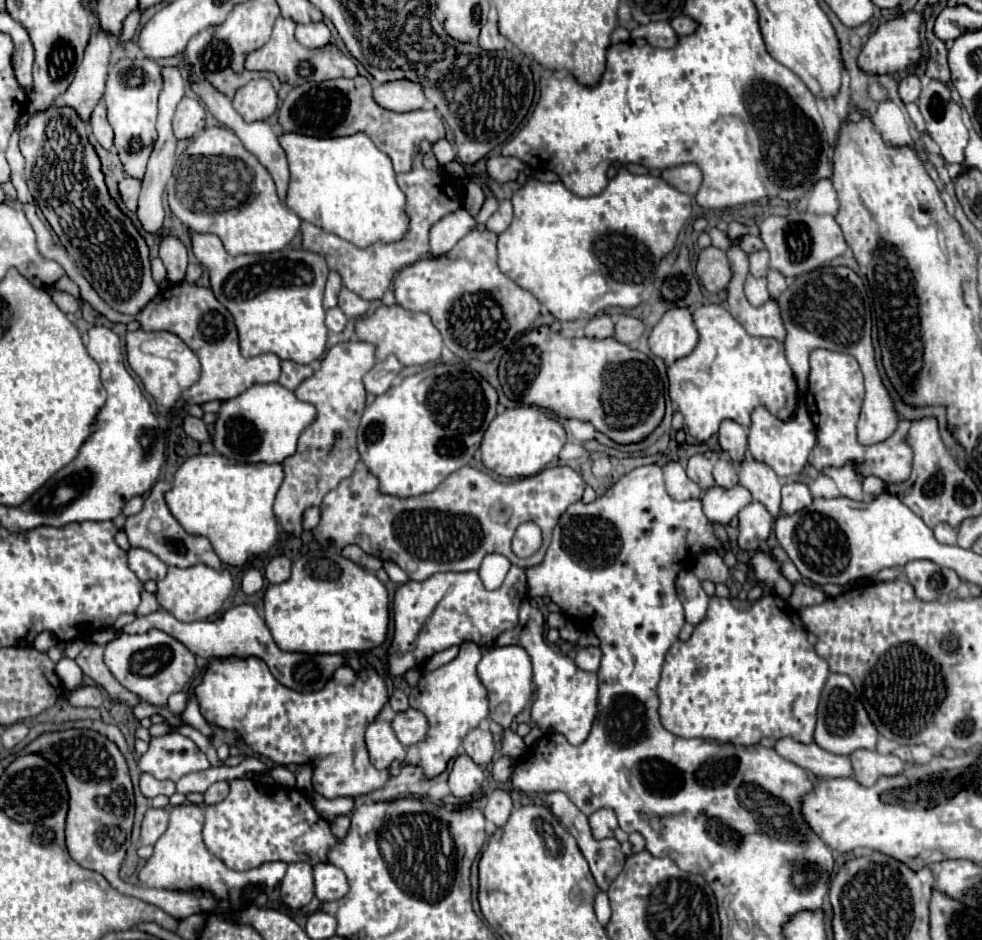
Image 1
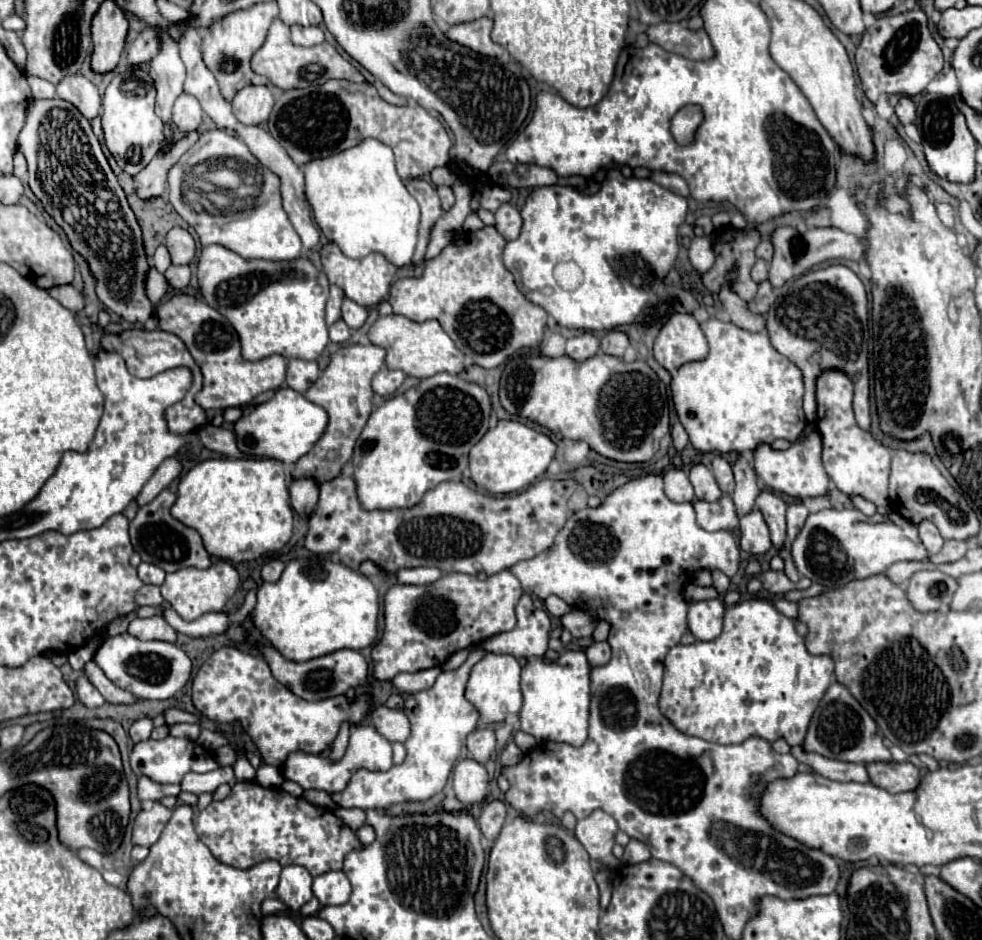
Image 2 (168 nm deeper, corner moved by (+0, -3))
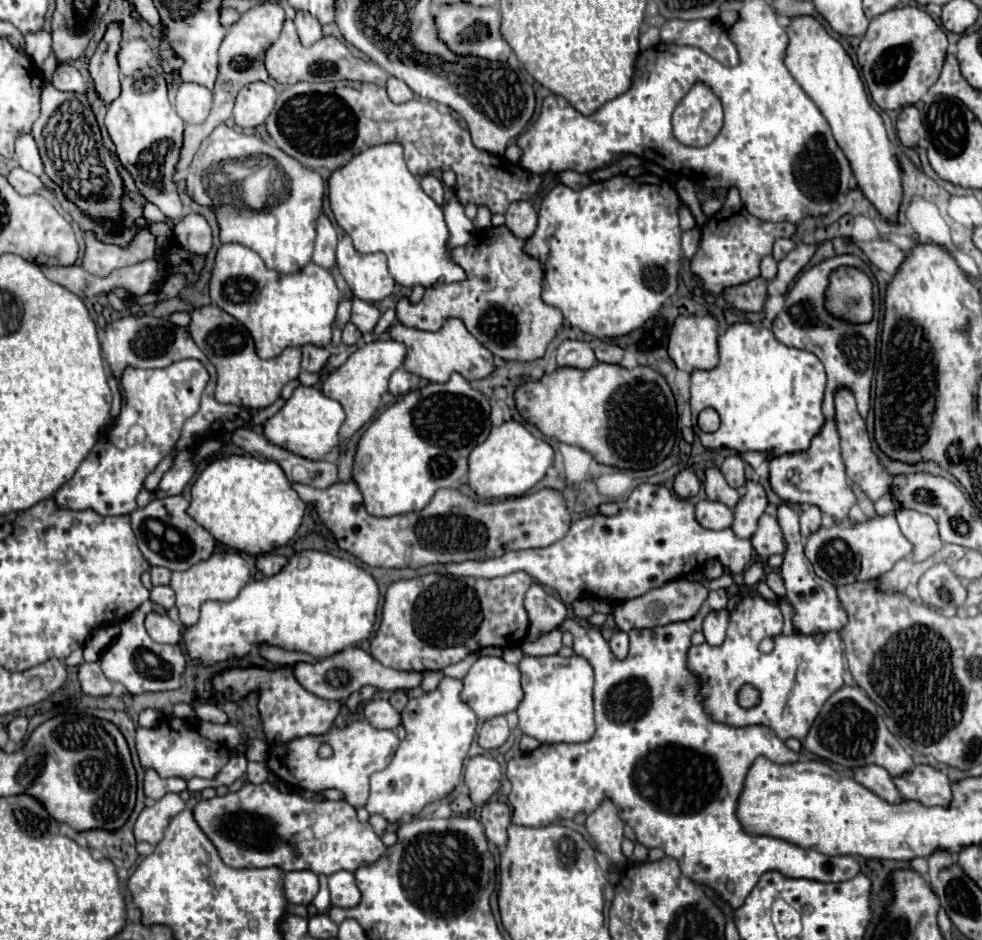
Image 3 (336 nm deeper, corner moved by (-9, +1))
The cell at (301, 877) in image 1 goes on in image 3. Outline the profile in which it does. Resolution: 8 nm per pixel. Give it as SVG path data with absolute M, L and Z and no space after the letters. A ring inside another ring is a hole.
M290 871L284 875L284 893L294 905L310 905L318 893L318 877L312 871Z

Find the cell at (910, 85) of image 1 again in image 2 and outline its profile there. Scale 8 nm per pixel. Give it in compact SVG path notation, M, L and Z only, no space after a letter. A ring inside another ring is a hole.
M901 97L895 105L895 113L901 119L901 123L912 123L916 119L916 107L911 97Z

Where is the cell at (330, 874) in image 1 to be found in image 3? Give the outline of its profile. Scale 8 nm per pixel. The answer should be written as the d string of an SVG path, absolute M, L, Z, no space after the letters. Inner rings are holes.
M338 871L328 877L330 885L330 901L334 907L356 907L362 899L362 893L356 887L354 873L350 871Z

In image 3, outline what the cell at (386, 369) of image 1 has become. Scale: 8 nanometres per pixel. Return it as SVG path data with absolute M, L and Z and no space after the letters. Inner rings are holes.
M400 367L400 369L394 371L392 377L390 377L390 393L392 393L394 397L406 395L406 393L410 393L412 389L416 389L418 383L420 383L420 377L416 377L416 375L412 375L412 373L408 373L406 369Z

